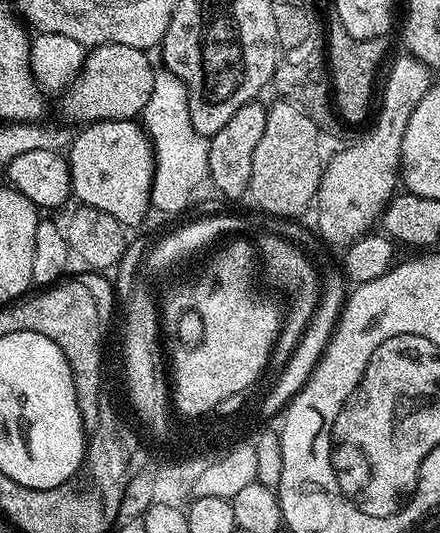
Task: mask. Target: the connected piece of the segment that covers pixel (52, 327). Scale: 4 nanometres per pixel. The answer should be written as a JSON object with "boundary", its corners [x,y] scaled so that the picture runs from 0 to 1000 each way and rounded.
{"boundary":[[[175,527],[130,529],[107,542],[84,544],[91,557],[91,617],[105,632],[123,640],[155,672],[164,689],[164,713],[173,724],[173,750],[193,788],[223,782],[227,739],[227,687],[236,681],[236,617],[241,606],[225,598],[220,574],[193,537]]]}

